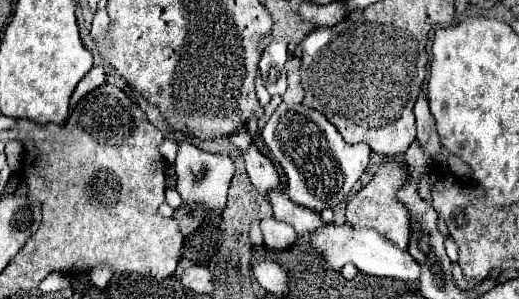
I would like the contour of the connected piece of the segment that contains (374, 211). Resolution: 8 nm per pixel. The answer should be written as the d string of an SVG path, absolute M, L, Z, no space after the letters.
M385 163L375 175L373 179L359 191L353 195L353 199L347 203L345 209L346 223L353 227L369 227L379 231L383 237L387 237L391 243L397 245L399 249L409 247L409 235L411 235L411 217L409 217L409 209L399 201L397 191L409 181L409 169L405 163Z

